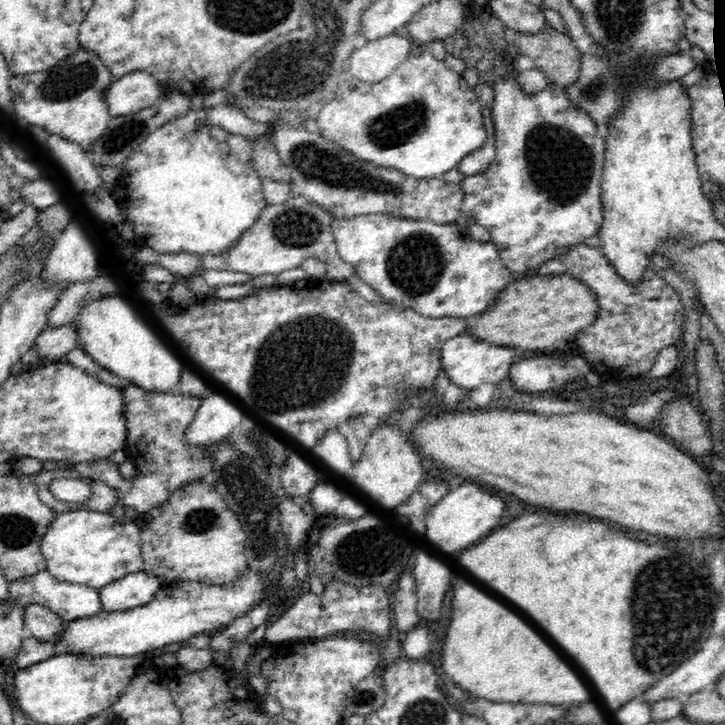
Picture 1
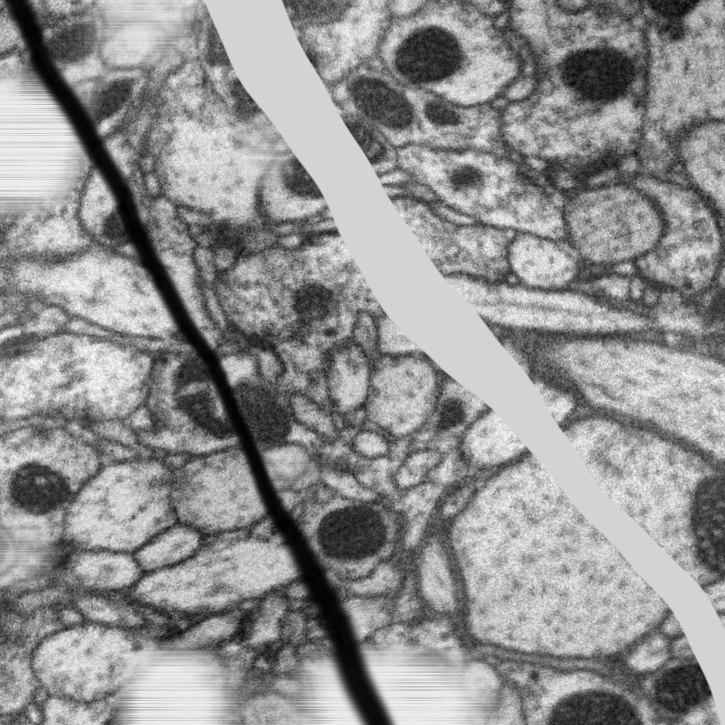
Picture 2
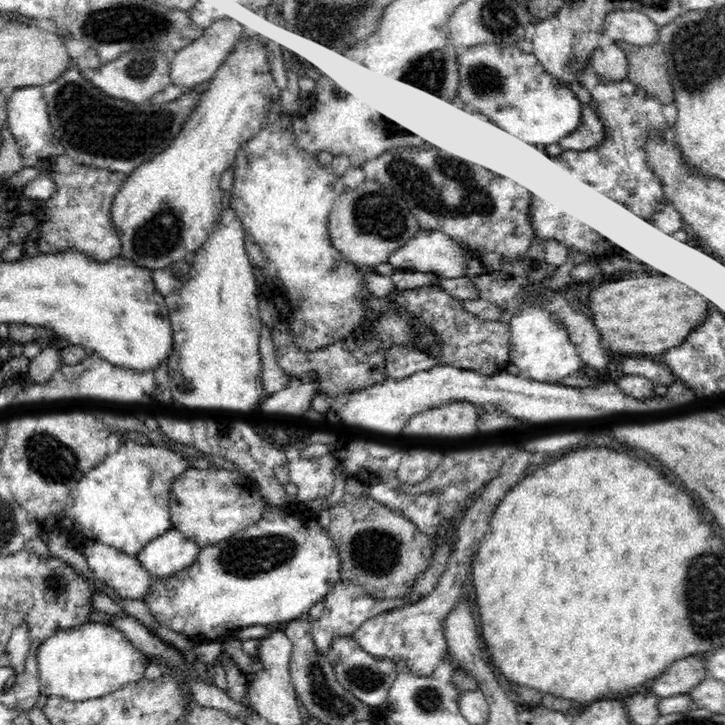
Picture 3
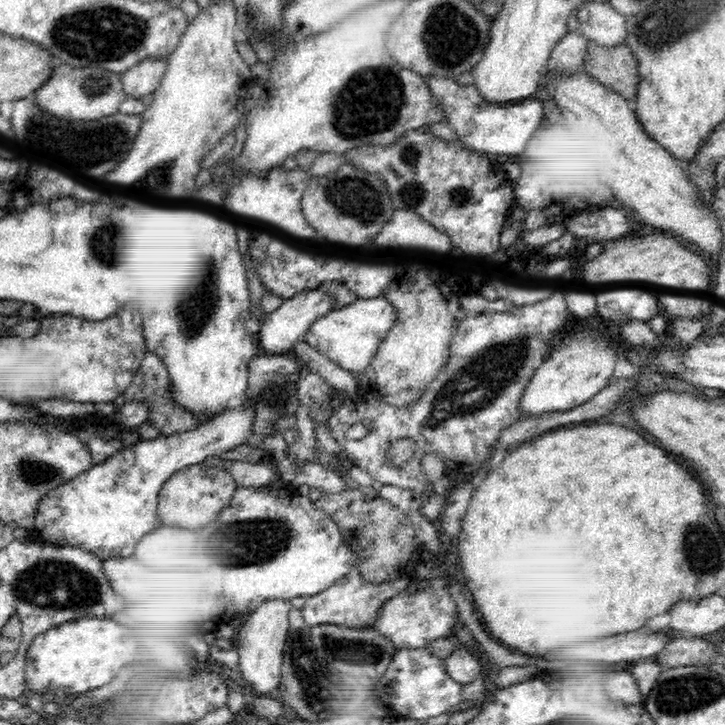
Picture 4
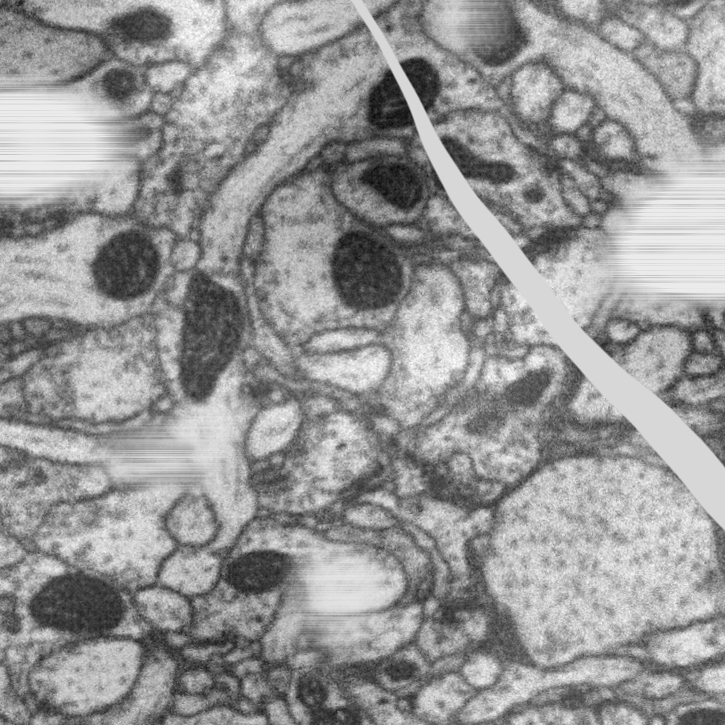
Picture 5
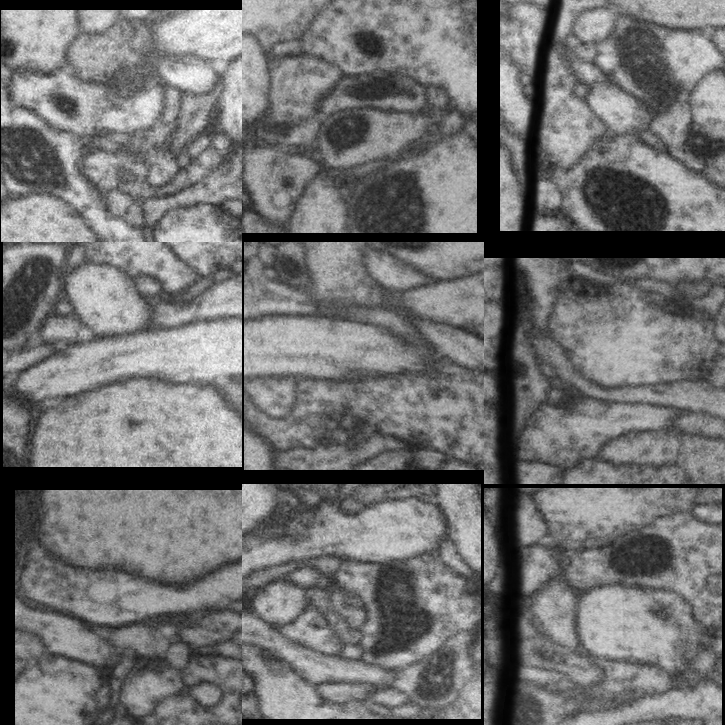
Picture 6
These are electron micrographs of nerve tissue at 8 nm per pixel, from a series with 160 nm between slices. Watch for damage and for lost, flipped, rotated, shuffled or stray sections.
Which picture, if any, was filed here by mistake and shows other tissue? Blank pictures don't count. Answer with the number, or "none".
none

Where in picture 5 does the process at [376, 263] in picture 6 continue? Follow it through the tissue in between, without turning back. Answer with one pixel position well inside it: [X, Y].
[351, 338]

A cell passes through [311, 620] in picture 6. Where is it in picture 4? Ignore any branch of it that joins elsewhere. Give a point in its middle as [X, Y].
[416, 686]

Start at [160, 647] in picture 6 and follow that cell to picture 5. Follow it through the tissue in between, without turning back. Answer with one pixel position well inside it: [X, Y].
[656, 686]

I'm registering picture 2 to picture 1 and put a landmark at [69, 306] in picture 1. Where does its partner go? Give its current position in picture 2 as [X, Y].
[80, 280]

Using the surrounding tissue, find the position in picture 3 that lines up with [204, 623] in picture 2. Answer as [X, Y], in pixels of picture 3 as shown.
[181, 644]

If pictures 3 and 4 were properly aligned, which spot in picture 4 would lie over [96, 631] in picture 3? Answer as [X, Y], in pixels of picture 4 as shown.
[83, 626]

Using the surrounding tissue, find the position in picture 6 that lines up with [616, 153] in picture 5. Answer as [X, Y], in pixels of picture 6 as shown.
[163, 130]

